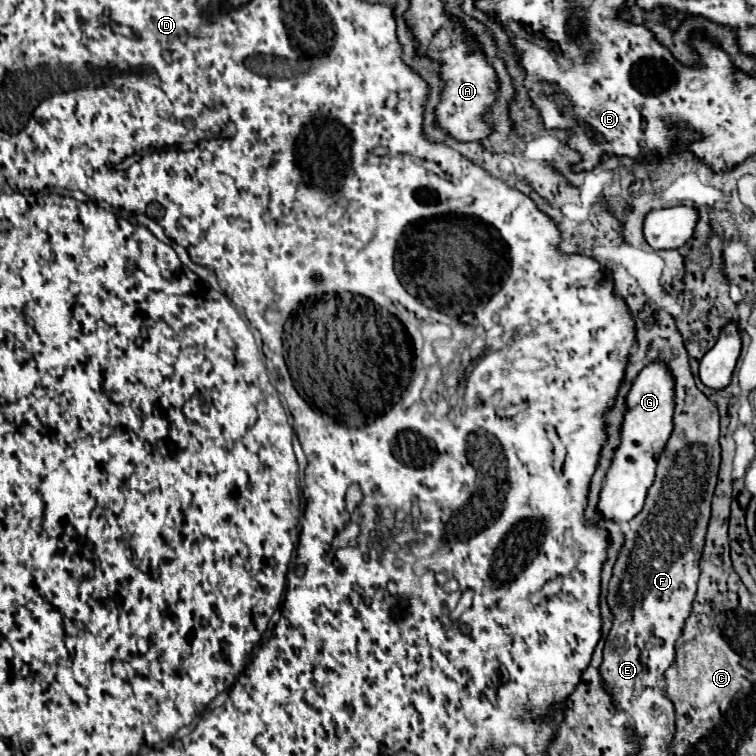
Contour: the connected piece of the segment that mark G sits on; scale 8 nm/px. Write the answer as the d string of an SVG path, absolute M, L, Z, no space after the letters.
M650 363L634 379L626 395L626 413L620 429L620 445L614 451L612 465L604 477L600 501L596 511L614 523L626 523L634 519L646 499L646 491L652 485L656 461L668 435L672 433L672 377L660 363Z

